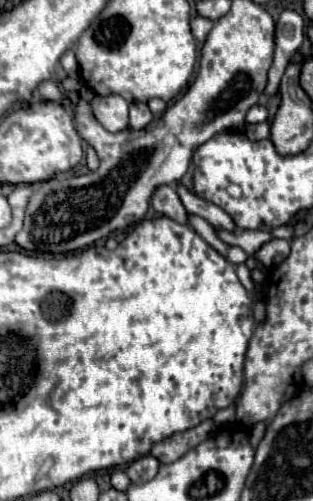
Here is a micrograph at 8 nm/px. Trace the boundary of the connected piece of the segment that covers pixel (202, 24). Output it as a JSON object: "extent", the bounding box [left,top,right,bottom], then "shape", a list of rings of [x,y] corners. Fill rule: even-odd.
{"extent":[191,16,213,42],"shape":[[[195,16],[195,18],[191,20],[191,28],[193,28],[193,36],[195,36],[199,42],[203,42],[203,40],[207,38],[207,34],[211,32],[211,28],[213,28],[213,22],[211,22],[209,18]]]}

